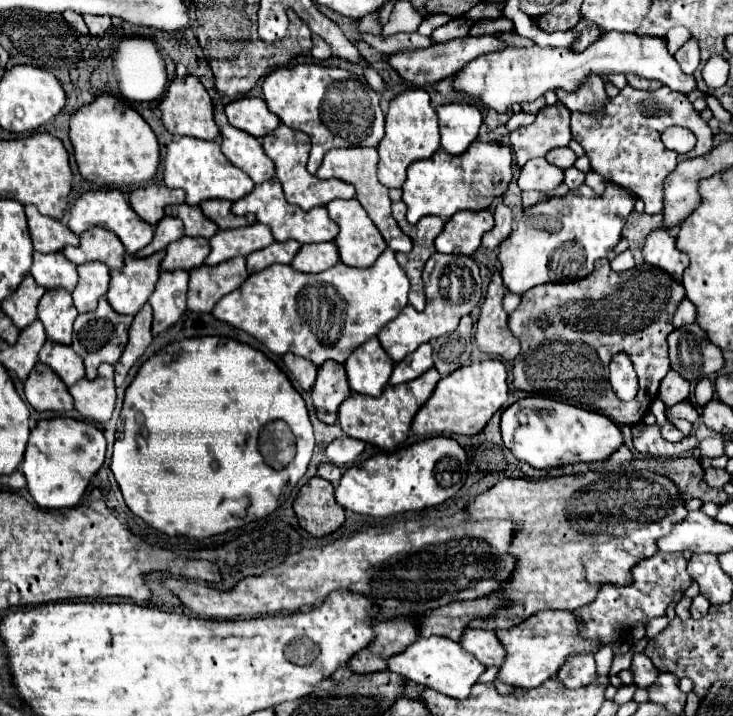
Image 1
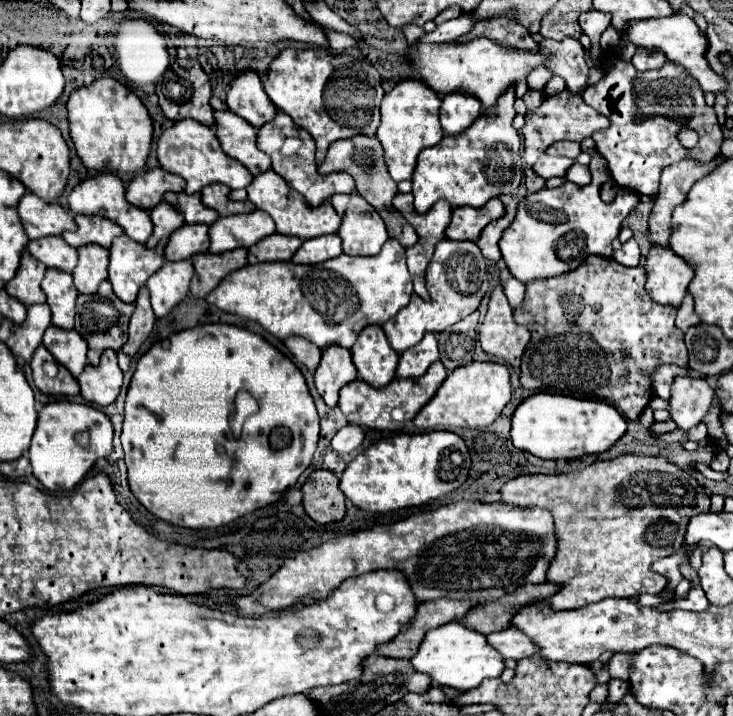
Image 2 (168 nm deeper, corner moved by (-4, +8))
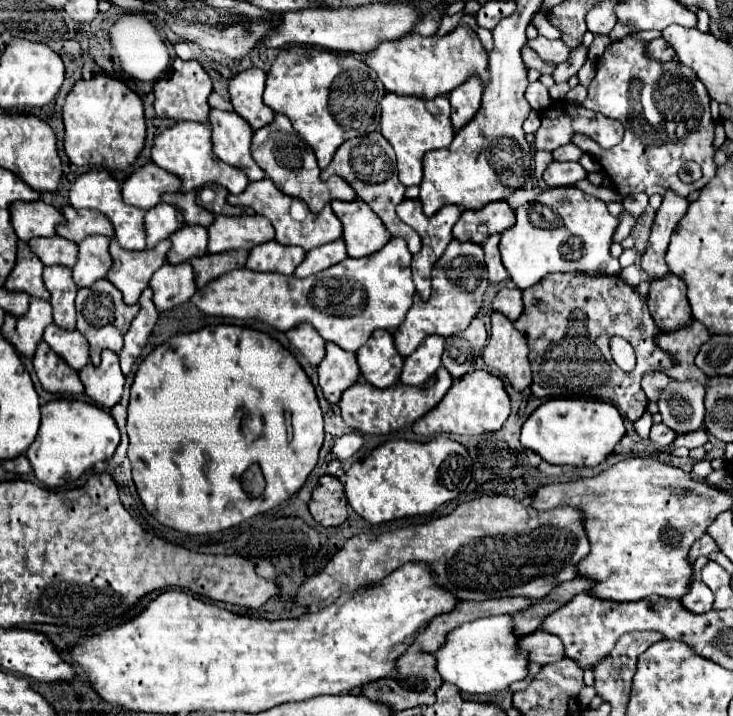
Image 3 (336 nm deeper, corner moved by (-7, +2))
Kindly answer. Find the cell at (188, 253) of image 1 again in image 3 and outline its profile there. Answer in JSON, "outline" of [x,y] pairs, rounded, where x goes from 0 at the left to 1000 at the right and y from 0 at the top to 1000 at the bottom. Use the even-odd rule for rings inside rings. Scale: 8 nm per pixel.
{"outline":[[[250,316],[233,327],[233,349],[228,352],[231,369],[255,366],[266,358],[282,355],[282,321],[277,316]]]}

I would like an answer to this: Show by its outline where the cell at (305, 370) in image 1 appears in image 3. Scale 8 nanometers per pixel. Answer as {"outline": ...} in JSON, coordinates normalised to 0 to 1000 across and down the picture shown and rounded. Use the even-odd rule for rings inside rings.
{"outline":[[[408,453],[402,458],[397,458],[392,464],[392,472],[397,475],[397,480],[411,489],[416,494],[416,500],[432,511],[441,497],[443,497],[443,475],[435,469],[435,464],[430,458],[424,458],[424,453]]]}

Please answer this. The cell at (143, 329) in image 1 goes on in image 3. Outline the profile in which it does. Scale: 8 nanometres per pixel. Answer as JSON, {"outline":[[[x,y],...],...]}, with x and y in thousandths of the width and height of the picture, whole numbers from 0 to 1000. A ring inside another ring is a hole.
{"outline":[[[198,402],[192,416],[190,416],[192,433],[181,444],[181,450],[179,450],[173,466],[171,466],[171,480],[168,480],[168,486],[162,492],[165,517],[171,522],[176,522],[179,511],[190,500],[190,494],[192,494],[192,489],[195,489],[195,483],[198,483],[198,478],[201,478],[201,472],[203,472],[203,466],[206,466],[206,461],[209,461],[209,455],[214,450],[214,433],[211,433],[206,416],[209,416],[206,402]]]}

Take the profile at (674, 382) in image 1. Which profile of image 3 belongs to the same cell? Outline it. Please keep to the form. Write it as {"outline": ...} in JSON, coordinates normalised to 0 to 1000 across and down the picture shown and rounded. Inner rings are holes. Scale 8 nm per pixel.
{"outline":[[[888,520],[883,525],[877,525],[877,547],[883,553],[885,561],[896,561],[899,550],[905,547],[907,536],[913,536],[915,528],[910,528],[905,520]]]}

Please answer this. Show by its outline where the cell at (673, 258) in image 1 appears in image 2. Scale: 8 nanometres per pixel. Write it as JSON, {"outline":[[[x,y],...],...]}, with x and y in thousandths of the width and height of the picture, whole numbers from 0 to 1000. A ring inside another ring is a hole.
{"outline":[[[892,341],[881,358],[881,405],[900,425],[928,427],[947,377],[914,346]]]}

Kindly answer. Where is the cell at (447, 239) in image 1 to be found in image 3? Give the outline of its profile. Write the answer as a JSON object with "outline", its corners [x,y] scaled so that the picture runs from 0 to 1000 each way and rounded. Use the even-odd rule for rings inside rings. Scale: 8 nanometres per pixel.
{"outline":[[[681,279],[675,285],[664,285],[664,291],[656,291],[653,296],[632,296],[618,316],[618,330],[623,335],[662,341],[670,327],[683,327],[700,313],[700,291],[689,279]]]}

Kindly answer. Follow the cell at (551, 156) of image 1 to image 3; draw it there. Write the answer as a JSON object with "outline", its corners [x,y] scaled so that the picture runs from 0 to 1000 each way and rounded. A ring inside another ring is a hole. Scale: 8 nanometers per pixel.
{"outline":[[[774,201],[754,212],[754,223],[760,223],[760,226],[779,226],[779,223],[787,226],[793,218],[795,218],[795,212],[784,201]]]}

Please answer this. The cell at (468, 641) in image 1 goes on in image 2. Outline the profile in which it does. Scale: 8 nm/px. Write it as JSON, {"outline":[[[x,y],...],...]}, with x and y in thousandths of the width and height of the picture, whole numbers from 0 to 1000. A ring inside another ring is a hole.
{"outline":[[[690,877],[682,883],[671,883],[663,888],[666,899],[671,905],[677,905],[682,913],[688,913],[688,919],[720,919],[726,913],[731,913],[731,902],[726,902],[726,897],[720,897],[718,885],[709,885],[709,880],[704,877]]]}

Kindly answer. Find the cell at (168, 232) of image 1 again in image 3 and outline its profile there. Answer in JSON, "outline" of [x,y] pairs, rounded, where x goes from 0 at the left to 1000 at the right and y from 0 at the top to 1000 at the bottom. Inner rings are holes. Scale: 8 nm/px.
{"outline":[[[217,282],[206,293],[201,293],[198,296],[198,304],[195,304],[201,346],[209,346],[217,335],[231,332],[250,313],[252,313],[250,310],[250,302],[247,302],[247,296],[239,288],[225,285],[225,282]]]}

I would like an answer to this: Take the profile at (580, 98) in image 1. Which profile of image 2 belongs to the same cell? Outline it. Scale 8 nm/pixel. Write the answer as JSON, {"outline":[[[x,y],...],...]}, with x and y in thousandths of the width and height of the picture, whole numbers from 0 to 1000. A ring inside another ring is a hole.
{"outline":[[[772,53],[772,56],[739,56],[739,70],[753,70],[759,81],[748,87],[748,98],[772,115],[772,126],[791,131],[802,120],[805,109],[805,92],[799,87],[799,70],[789,56]]]}

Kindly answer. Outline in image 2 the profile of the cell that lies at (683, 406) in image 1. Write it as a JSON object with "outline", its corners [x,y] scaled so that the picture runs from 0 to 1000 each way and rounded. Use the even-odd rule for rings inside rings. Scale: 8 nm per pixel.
{"outline":[[[922,528],[917,536],[914,578],[930,601],[955,592],[974,556],[971,539],[960,528]]]}

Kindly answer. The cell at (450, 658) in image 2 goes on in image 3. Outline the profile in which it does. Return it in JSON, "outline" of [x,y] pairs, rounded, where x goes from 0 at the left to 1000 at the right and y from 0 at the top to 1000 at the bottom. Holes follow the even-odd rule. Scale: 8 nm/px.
{"outline":[[[694,858],[653,863],[621,877],[621,883],[610,888],[610,899],[599,905],[593,919],[602,947],[626,958],[637,969],[683,966],[700,953],[714,950],[722,930],[719,908],[708,905],[708,888],[703,888],[700,863]]]}

